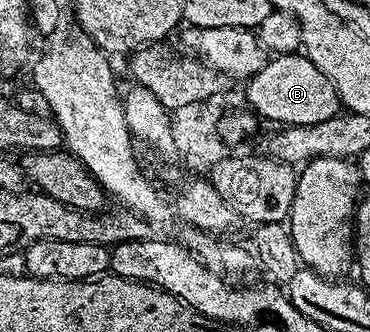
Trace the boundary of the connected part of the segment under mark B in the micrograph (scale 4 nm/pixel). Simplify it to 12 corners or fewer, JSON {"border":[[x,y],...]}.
{"border":[[298,51],[249,78],[255,114],[286,127],[340,111],[334,82]]}

